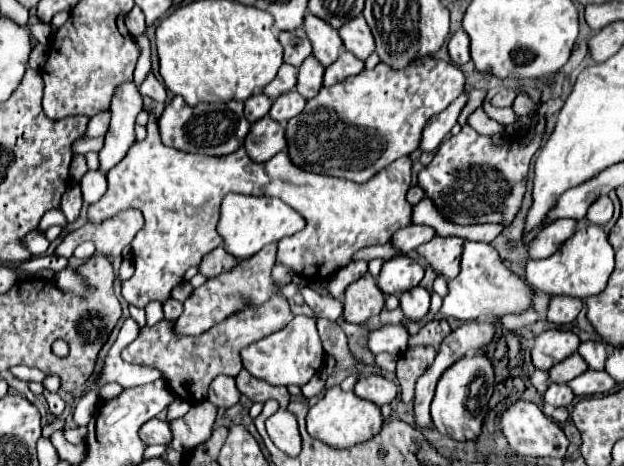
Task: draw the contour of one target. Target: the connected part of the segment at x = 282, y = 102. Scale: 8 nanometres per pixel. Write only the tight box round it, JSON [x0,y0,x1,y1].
[268,91,306,123]

